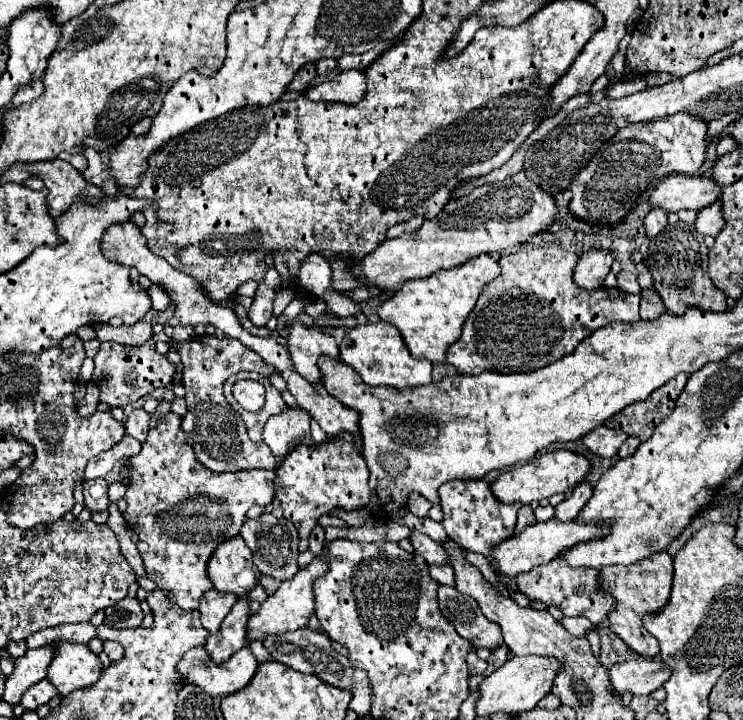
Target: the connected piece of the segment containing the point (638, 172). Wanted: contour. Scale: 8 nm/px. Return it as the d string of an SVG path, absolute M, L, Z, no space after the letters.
M682 112L652 122L640 122L616 132L604 148L592 158L592 164L580 170L572 180L570 212L590 224L616 224L632 208L632 202L658 178L668 174L696 174L706 158L708 124L700 116Z

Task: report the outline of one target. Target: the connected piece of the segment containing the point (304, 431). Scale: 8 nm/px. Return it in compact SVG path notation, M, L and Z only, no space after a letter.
M286 406L284 412L274 414L268 418L266 426L264 426L264 442L270 446L272 454L284 456L288 452L288 446L292 444L292 440L306 436L310 444L314 444L310 440L310 414L300 408L300 406Z

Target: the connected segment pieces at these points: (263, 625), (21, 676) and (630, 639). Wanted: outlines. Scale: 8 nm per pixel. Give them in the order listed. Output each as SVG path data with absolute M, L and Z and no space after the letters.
M316 556L308 566L300 568L298 574L288 580L282 582L282 586L260 606L260 610L256 614L250 616L248 620L248 640L262 640L264 634L278 634L278 632L286 632L286 630L298 630L308 626L310 616L316 612L316 600L314 600L314 582L316 578L322 578L328 572L328 558Z
M48 644L38 650L28 650L22 658L18 658L14 662L12 676L8 676L8 680L6 680L6 690L4 690L2 700L6 700L8 704L18 704L20 696L24 694L24 690L28 686L44 680L54 648L56 648L56 644Z
M666 550L630 566L604 566L600 570L600 590L616 600L616 610L608 614L610 630L616 632L616 636L620 636L640 656L654 658L660 652L658 642L642 626L642 616L658 612L668 602L672 588L672 570L672 556Z

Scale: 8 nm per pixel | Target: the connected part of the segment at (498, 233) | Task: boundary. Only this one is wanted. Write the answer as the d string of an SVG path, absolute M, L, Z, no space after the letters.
M518 172L502 182L480 186L466 198L452 198L438 216L426 220L414 234L386 238L364 258L348 256L340 260L346 260L346 270L360 284L396 290L406 280L428 278L442 268L460 266L472 258L478 258L480 254L522 246L552 226L556 216L558 208L554 198L530 182L524 172Z

